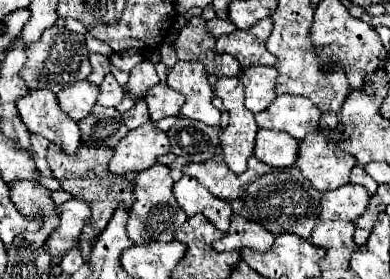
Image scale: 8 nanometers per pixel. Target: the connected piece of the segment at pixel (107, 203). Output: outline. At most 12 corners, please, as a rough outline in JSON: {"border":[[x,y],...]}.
{"border":[[81,143],[73,157],[47,149],[65,193],[89,203],[85,257],[109,217],[131,209],[133,183],[107,169],[113,149]]}

